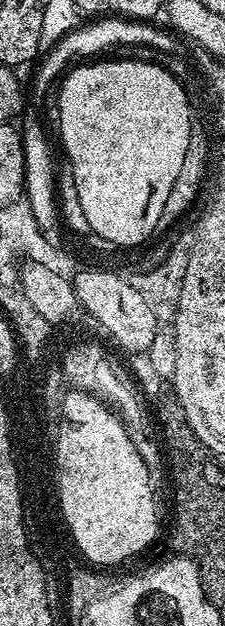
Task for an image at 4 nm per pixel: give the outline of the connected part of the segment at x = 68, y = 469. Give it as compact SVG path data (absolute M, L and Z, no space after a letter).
M94 393L69 396L65 410L67 424L61 431L60 478L65 514L73 527L68 535L90 565L121 564L128 556L139 555L157 536L157 500L147 466L143 466L143 458L139 458L139 450L135 450L135 442L131 442L120 415Z

